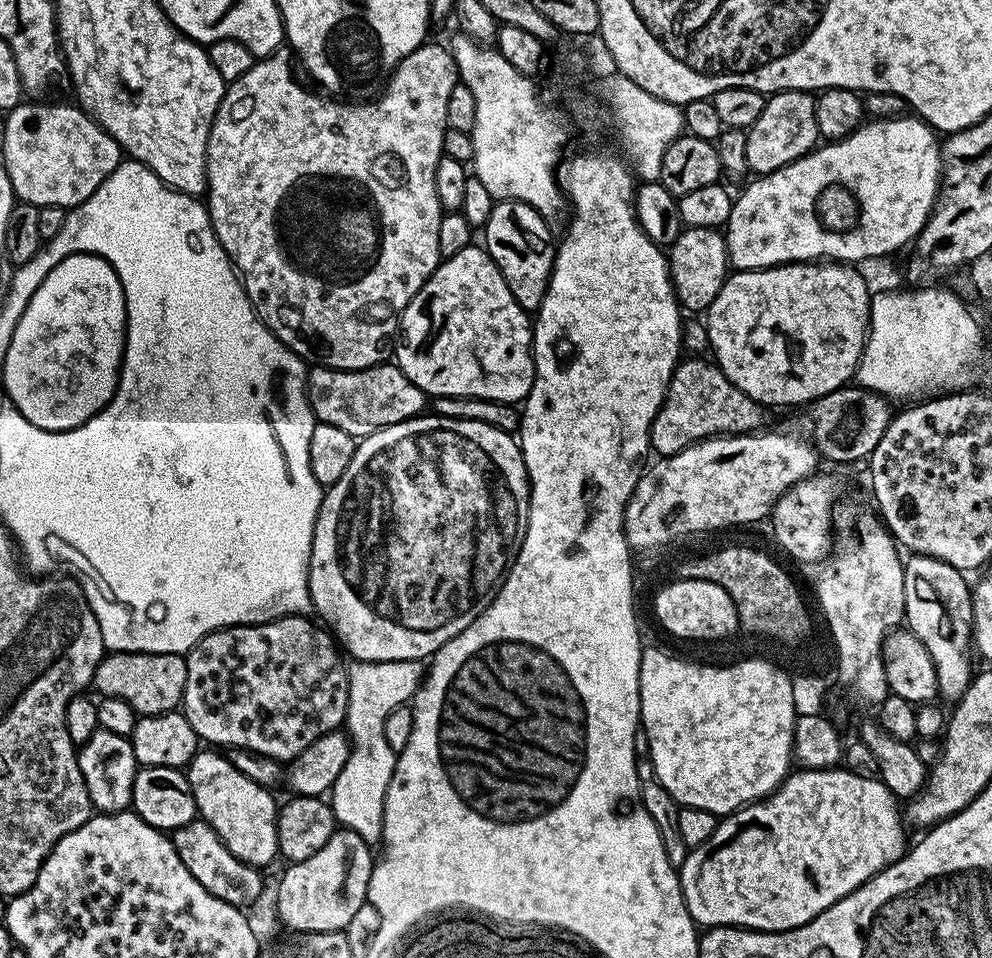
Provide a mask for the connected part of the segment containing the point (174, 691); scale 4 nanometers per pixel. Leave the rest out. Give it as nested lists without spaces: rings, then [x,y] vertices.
[[[108,652],[100,661],[92,684],[101,697],[122,698],[140,716],[157,716],[181,707],[186,690],[187,659],[181,653]]]

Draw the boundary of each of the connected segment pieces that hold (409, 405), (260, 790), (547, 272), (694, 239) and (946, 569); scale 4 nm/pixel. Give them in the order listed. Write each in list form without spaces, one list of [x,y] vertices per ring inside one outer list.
[[[392,362],[372,368],[313,367],[308,374],[308,400],[319,423],[338,426],[338,430],[346,430],[346,434],[357,438],[403,420],[412,420],[426,408],[425,392],[414,386],[404,371]]]
[[[197,751],[195,768],[194,791],[199,819],[205,820],[215,830],[226,850],[230,850],[234,858],[258,869],[277,859],[280,851],[276,825],[278,800],[272,797],[273,793],[246,778],[246,774],[242,774],[242,770],[238,770],[238,766],[230,763],[227,755],[221,753],[219,756],[216,752]]]
[[[517,200],[495,201],[493,209],[490,210],[489,220],[482,227],[484,251],[498,266],[502,278],[506,278],[506,286],[510,286],[510,294],[514,294],[518,306],[522,306],[524,311],[529,314],[535,313],[539,309],[542,298],[548,293],[548,280],[552,277],[556,244],[554,236],[552,240],[552,232],[548,228],[551,228],[549,221],[544,220],[542,214],[538,214],[538,210],[534,210],[526,202],[518,202]]]
[[[685,227],[680,237],[667,249],[666,255],[668,269],[672,272],[672,284],[676,287],[676,298],[680,301],[681,309],[685,313],[690,312],[688,314],[707,313],[730,275],[725,233],[718,228]]]
[[[912,554],[904,560],[906,628],[918,638],[922,638],[926,650],[930,650],[930,658],[934,662],[934,670],[938,678],[938,696],[941,701],[960,700],[962,694],[966,694],[974,675],[973,653],[970,651],[973,647],[972,588],[964,580],[967,580],[965,573],[938,558]]]

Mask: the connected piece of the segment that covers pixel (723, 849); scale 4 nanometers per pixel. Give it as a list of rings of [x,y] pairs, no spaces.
[[[844,766],[796,770],[763,800],[757,800],[755,804],[745,804],[737,812],[728,813],[717,823],[714,834],[710,834],[710,838],[706,842],[702,842],[702,846],[689,851],[684,863],[678,868],[680,889],[689,913],[697,925],[713,928],[725,926],[750,928],[753,932],[785,932],[810,922],[818,914],[822,914],[830,906],[834,906],[834,902],[846,898],[855,888],[862,887],[872,876],[876,876],[883,868],[890,867],[895,860],[899,860],[906,851],[904,828],[906,829],[906,824],[902,819],[902,808],[897,797],[893,796],[892,791],[875,775],[859,776],[856,772],[847,772]]]

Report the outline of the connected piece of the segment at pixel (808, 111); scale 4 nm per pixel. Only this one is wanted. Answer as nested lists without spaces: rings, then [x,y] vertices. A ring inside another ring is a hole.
[[[774,92],[765,99],[762,114],[746,129],[746,162],[749,173],[765,176],[817,147],[821,139],[816,121],[816,96],[811,92]]]

